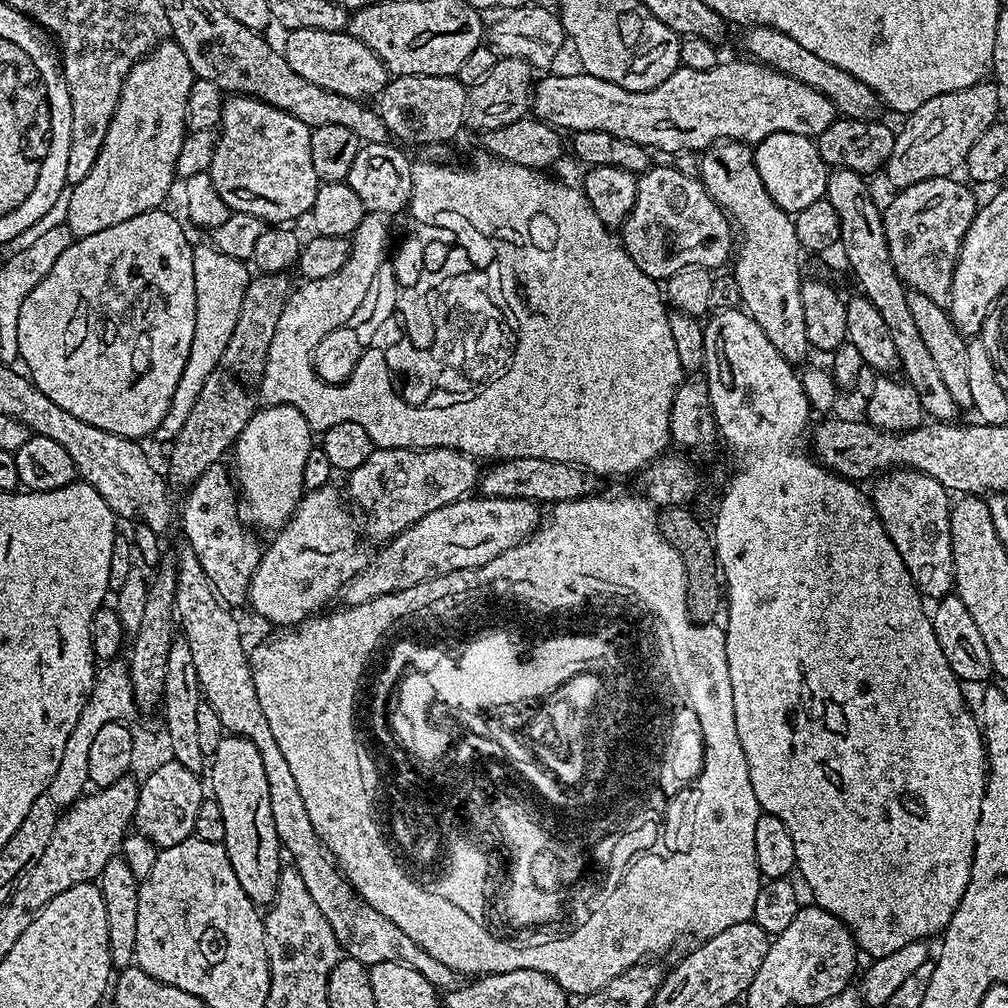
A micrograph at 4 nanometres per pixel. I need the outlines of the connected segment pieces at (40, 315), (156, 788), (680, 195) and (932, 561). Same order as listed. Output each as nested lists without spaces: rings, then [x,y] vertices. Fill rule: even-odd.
[[[157,210],[155,212],[147,212],[146,214],[138,214],[134,218],[130,218],[126,222],[118,222],[118,226],[110,226],[106,230],[102,230],[98,234],[90,234],[76,238],[68,250],[62,251],[62,256],[58,258],[48,274],[38,286],[31,290],[26,302],[22,302],[22,310],[18,314],[18,350],[20,351],[20,360],[25,364],[27,375],[30,377],[33,384],[36,385],[42,394],[50,398],[50,402],[62,407],[69,414],[74,414],[74,417],[80,418],[82,422],[88,422],[91,426],[96,426],[100,430],[109,431],[110,434],[125,436],[125,438],[135,441],[143,441],[143,436],[151,437],[155,433],[157,426],[166,418],[166,410],[170,410],[170,398],[174,398],[174,389],[178,387],[178,378],[182,378],[182,370],[186,366],[186,362],[190,358],[190,350],[194,342],[194,322],[196,321],[196,291],[194,290],[194,262],[192,261],[193,245],[188,244],[188,236],[184,233],[184,228],[165,210]]]
[[[172,760],[166,762],[164,766],[159,766],[148,777],[139,781],[139,792],[136,815],[134,817],[135,831],[141,832],[150,842],[154,842],[157,849],[178,846],[178,842],[189,839],[195,830],[195,818],[198,814],[199,807],[206,798],[206,788],[200,785],[201,777],[192,773],[190,770],[179,764],[178,761]]]
[[[649,167],[636,182],[636,197],[630,214],[622,225],[622,243],[628,256],[650,279],[667,281],[669,276],[678,274],[683,268],[723,269],[734,252],[734,225],[728,215],[710,198],[703,184],[695,175],[687,176],[676,168]]]
[[[910,468],[883,473],[872,486],[870,495],[876,508],[876,517],[882,522],[890,542],[894,542],[894,550],[902,554],[902,562],[906,562],[906,570],[910,570],[910,578],[916,583],[921,597],[939,598],[949,595],[956,579],[950,538],[948,489],[942,486],[942,482],[921,472],[913,472]]]

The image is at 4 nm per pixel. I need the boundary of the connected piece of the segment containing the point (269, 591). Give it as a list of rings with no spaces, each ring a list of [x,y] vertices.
[[[335,486],[319,488],[313,492],[305,491],[292,519],[287,520],[284,527],[273,535],[276,537],[273,538],[272,545],[263,549],[247,598],[247,603],[252,604],[253,610],[262,619],[269,620],[272,624],[284,624],[280,626],[299,626],[313,614],[319,613],[323,604],[330,603],[335,596],[337,599],[338,593],[350,582],[350,578],[354,578],[354,574],[364,568],[366,556],[360,553],[360,548],[356,545],[356,528],[343,503],[345,501],[342,499],[341,489],[339,492]]]

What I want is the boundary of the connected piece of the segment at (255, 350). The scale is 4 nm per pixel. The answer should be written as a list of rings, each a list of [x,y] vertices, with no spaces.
[[[267,272],[249,279],[230,342],[226,342],[222,358],[214,370],[210,370],[185,425],[171,441],[166,480],[173,489],[191,488],[210,466],[221,463],[225,459],[224,451],[235,445],[242,430],[257,412],[258,389],[260,379],[264,377],[266,358],[270,354],[270,342],[274,342],[278,318],[282,318],[282,310],[292,293],[289,278],[287,273]]]

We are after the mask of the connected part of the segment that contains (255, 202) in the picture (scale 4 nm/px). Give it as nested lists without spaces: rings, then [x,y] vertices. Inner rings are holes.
[[[229,95],[224,101],[210,169],[214,190],[222,194],[222,202],[226,202],[233,212],[254,214],[254,218],[265,222],[296,222],[292,220],[307,217],[321,186],[318,174],[314,174],[314,162],[310,159],[311,137],[312,129],[298,122],[294,114],[286,114],[286,110],[278,110],[252,96]]]

